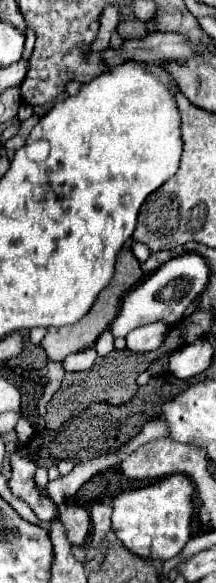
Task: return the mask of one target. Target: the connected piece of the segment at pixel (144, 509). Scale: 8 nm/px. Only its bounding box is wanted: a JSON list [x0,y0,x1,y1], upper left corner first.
[113,476,193,560]

